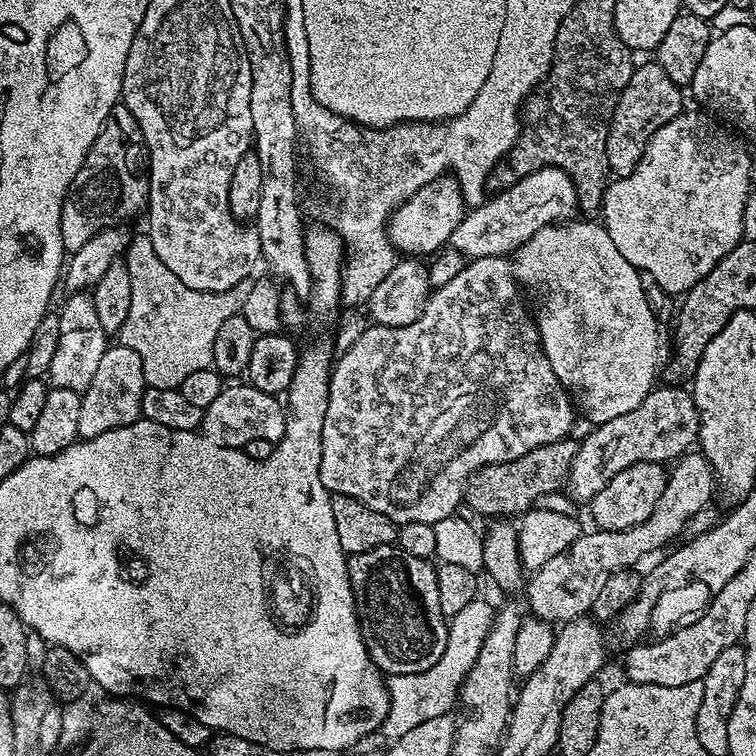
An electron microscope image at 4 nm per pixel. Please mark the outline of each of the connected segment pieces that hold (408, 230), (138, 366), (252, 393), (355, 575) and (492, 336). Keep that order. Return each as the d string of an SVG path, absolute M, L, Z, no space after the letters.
M441 174L434 182L422 184L414 195L408 197L388 217L388 241L397 253L436 252L451 241L458 222L464 217L466 205L460 192L460 183L451 175Z
M113 343L102 354L94 379L81 395L82 411L78 413L80 439L98 438L98 434L106 434L106 430L118 430L141 419L140 407L145 389L142 358L138 358L138 354L134 354L134 350L126 345Z
M247 382L233 384L236 385L225 385L218 396L210 404L205 405L201 433L212 442L227 448L243 449L247 442L255 439L279 443L285 434L286 411L279 397L266 394Z
M387 544L348 556L348 577L364 645L372 665L385 677L422 674L422 670L430 670L430 666L442 658L442 650L446 650L449 621L442 614L442 602L438 602L438 578L432 560L414 558L414 554L406 554L399 546Z
M491 256L468 260L465 265L461 272L454 273L436 293L433 291L427 297L424 312L416 321L397 328L367 327L348 350L339 353L331 371L326 423L322 425L320 463L322 486L326 486L330 494L358 498L358 502L370 506L370 510L378 510L378 514L390 518L397 526L410 522L426 522L434 525L442 521L442 518L457 515L456 507L461 507L464 488L476 472L492 463L510 462L511 459L522 458L522 454L530 454L530 450L538 446L563 440L571 433L568 431L572 428L574 405L566 389L558 382L546 358L544 347L540 344L540 331L536 328L533 313L522 295L522 289L512 275L511 263L503 256Z

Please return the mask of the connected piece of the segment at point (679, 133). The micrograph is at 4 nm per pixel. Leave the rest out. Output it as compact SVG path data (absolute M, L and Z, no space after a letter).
M681 111L679 116L666 122L666 126L662 126L652 135L638 166L629 176L613 179L605 187L602 201L602 223L610 234L614 246L618 246L618 254L622 254L622 258L626 258L626 262L630 262L639 272L651 274L654 277L654 282L658 282L658 286L662 286L662 290L666 290L669 294L683 294L690 291L698 281L706 278L706 274L710 274L710 270L714 270L714 266L718 266L718 262L722 262L722 258L726 258L726 254L730 254L730 250L734 250L736 244L740 243L744 234L742 210L746 210L746 198L754 188L750 182L749 145L731 127L725 126L719 119L709 115L707 111L688 111Z

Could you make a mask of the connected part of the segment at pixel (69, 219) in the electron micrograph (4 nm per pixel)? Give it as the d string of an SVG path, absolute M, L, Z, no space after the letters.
M121 102L110 110L64 200L60 233L65 253L81 250L100 231L127 225L147 206L148 147L134 114Z

